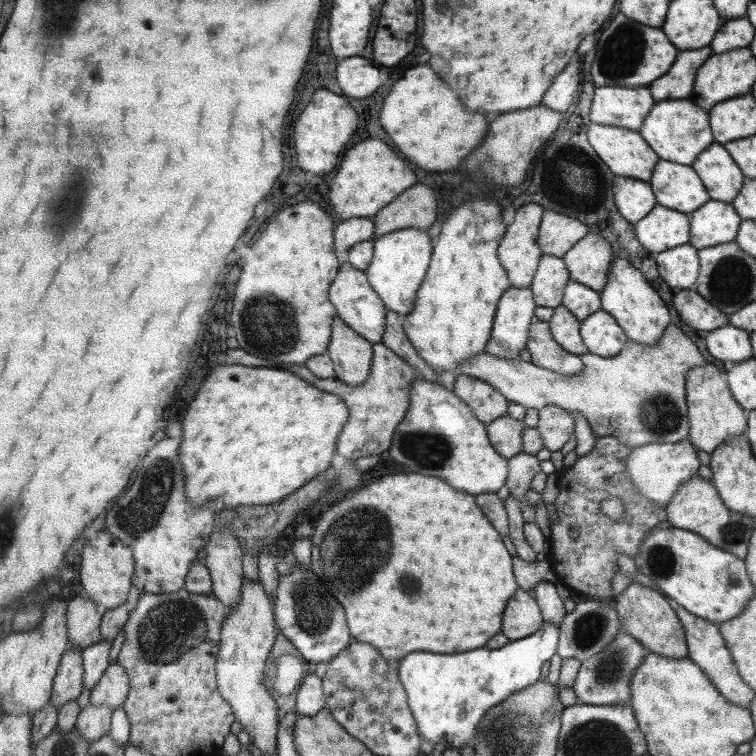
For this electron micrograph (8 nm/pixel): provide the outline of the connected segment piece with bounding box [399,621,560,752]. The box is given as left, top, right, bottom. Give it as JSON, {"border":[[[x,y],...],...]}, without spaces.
{"border":[[[544,621],[544,624],[530,636],[520,640],[508,641],[508,644],[494,650],[486,646],[464,651],[462,654],[430,654],[430,652],[412,652],[400,660],[400,678],[407,691],[408,704],[413,710],[415,722],[419,726],[420,736],[434,744],[443,743],[450,750],[459,750],[468,746],[478,734],[483,714],[496,704],[507,699],[516,690],[526,689],[540,680],[542,664],[558,654],[560,625]]]}

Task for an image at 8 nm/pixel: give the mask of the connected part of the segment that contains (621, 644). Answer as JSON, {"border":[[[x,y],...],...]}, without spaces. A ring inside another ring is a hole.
{"border":[[[620,623],[614,638],[600,651],[588,657],[580,666],[574,684],[571,686],[580,703],[592,706],[630,704],[633,676],[643,665],[648,651],[634,635]]]}

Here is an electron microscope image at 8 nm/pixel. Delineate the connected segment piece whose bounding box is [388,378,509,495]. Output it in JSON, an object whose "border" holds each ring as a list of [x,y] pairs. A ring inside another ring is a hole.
{"border":[[[417,379],[411,390],[411,404],[404,421],[396,429],[392,446],[388,449],[396,462],[408,470],[452,482],[456,490],[468,494],[496,493],[507,481],[509,459],[495,449],[487,430],[487,423],[476,417],[454,391],[426,379]]]}

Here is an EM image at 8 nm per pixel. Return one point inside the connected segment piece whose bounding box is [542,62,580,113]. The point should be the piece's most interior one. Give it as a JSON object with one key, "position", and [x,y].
{"position":[563,91]}

